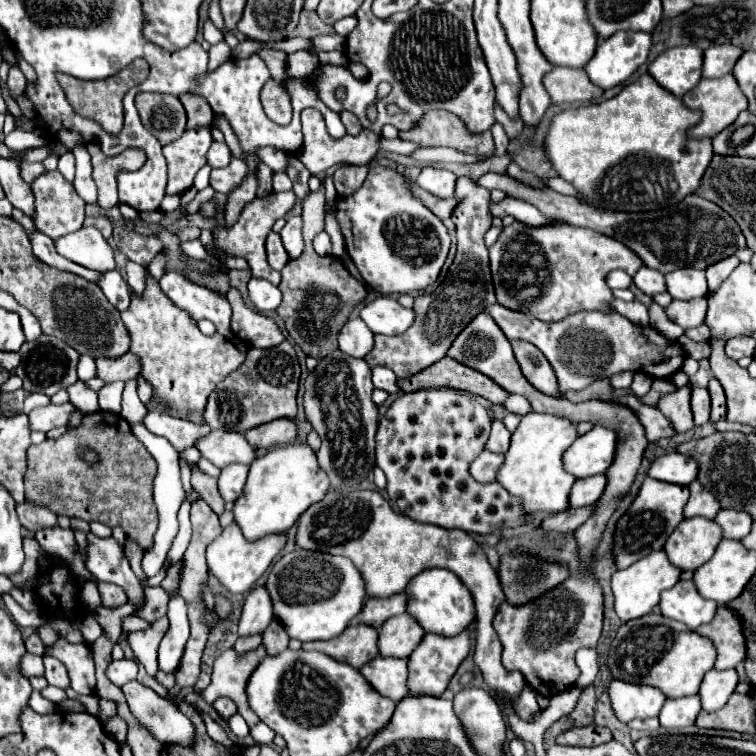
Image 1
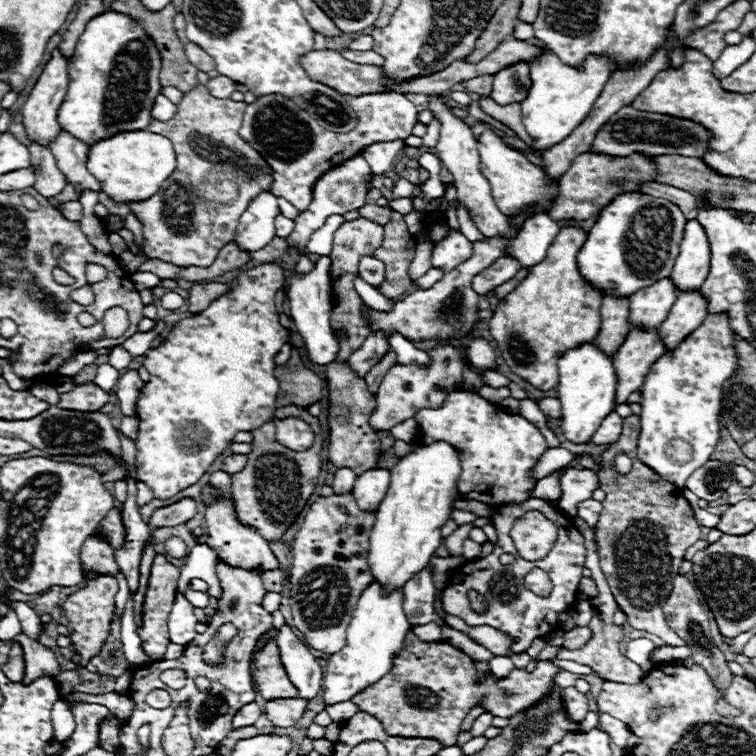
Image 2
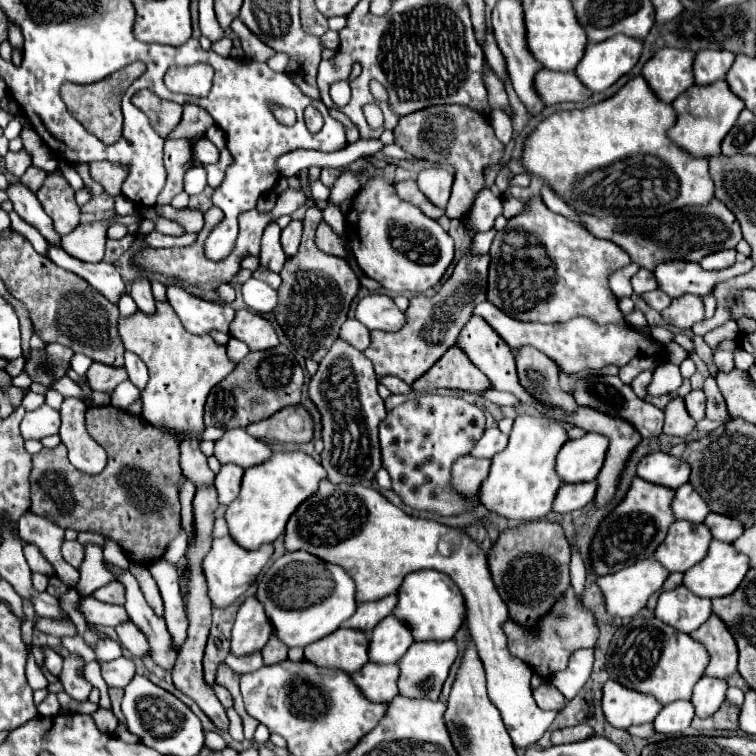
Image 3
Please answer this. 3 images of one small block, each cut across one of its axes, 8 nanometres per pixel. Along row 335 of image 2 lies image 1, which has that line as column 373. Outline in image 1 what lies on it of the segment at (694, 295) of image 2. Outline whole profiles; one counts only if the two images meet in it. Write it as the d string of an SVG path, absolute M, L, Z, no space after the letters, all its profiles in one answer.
M376 656L374 660L370 660L360 668L360 674L380 696L398 702L408 694L406 662L408 662L406 658Z

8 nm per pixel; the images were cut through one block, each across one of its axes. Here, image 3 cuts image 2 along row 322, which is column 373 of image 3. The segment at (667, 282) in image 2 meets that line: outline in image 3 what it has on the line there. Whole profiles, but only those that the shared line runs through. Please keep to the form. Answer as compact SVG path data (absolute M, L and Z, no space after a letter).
M386 616L372 630L368 656L372 662L394 664L406 654L406 650L412 646L412 642L414 642L414 638L412 638L410 628L396 616Z

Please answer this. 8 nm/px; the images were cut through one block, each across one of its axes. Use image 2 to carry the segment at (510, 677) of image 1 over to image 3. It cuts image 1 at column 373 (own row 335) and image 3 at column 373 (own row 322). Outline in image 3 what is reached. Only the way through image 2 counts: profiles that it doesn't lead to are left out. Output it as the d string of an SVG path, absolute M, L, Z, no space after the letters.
M322 480L316 496L310 496L288 520L284 544L288 552L306 550L332 564L344 564L348 574L356 580L360 602L396 594L404 576L416 570L432 568L448 574L466 596L466 622L484 664L488 696L500 710L514 746L526 748L536 744L550 728L558 712L536 708L530 692L532 670L508 652L508 640L502 630L508 608L492 582L484 550L466 532L436 520L408 516L374 488Z

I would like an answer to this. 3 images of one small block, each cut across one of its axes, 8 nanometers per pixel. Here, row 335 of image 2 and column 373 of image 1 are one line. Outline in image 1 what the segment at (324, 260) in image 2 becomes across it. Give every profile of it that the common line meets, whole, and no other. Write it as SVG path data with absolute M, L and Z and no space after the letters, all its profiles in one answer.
M378 296L376 300L370 300L360 310L360 318L366 322L366 326L374 334L402 334L406 332L414 322L414 310L400 306L390 296Z

